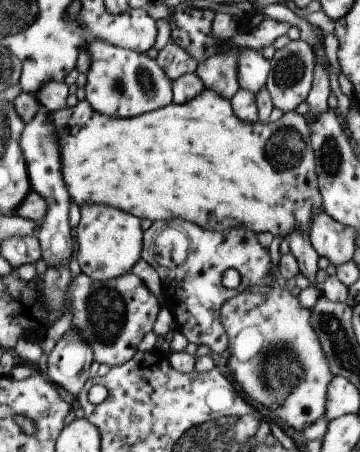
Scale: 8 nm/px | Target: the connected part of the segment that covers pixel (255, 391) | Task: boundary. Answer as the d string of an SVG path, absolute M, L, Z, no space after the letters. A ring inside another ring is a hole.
M277 285L270 286L271 291L266 295L250 294L247 289L241 291L238 295L227 299L219 309L219 318L222 327L224 328L225 334L227 335L227 349L229 351L229 357L227 359L227 365L234 376L235 381L241 387L242 393L246 393L250 399L254 399L254 403L258 403L258 407L266 407L266 411L270 411L270 415L274 415L275 423L286 424L286 427L292 427L294 431L301 431L306 422L313 421L323 416L326 407L326 386L333 374L327 366L325 355L323 354L322 348L320 347L318 338L309 324L309 313L307 308L303 308L297 297L292 296L288 290L284 287Z

